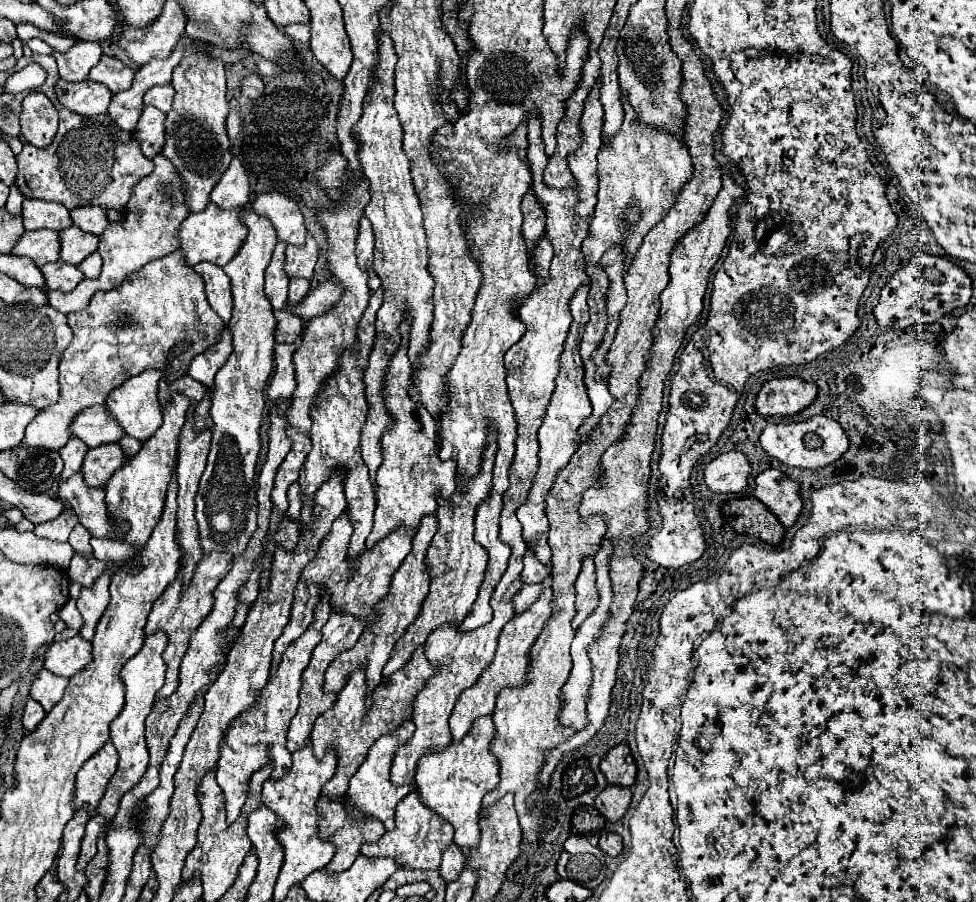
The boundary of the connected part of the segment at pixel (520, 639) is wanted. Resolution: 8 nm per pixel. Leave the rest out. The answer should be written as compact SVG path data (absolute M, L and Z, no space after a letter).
M547 577L543 581L543 593L541 597L531 605L531 609L527 609L523 615L513 617L501 631L499 635L499 643L497 643L497 651L495 651L495 659L493 663L483 671L483 675L477 679L477 683L469 689L465 689L459 697L459 701L455 703L455 709L449 717L451 723L451 735L453 735L453 743L459 743L473 727L475 719L491 715L495 709L495 701L501 689L505 687L519 687L523 683L527 683L527 671L531 669L529 665L529 651L531 651L531 643L535 643L535 639L539 637L539 631L543 631L543 623L549 619L551 615L551 577Z

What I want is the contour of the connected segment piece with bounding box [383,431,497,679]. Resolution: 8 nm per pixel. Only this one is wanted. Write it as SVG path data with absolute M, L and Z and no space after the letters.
M491 431L487 437L487 451L483 455L481 475L465 485L465 493L455 493L449 503L439 499L439 511L437 511L439 529L437 529L437 533L429 545L427 557L425 557L427 575L431 581L431 591L429 591L427 599L423 601L421 613L415 619L415 623L397 641L395 653L391 655L389 663L383 667L383 679L387 679L387 675L399 671L399 667L403 667L403 663L407 663L411 659L415 647L425 645L431 631L435 631L437 627L441 627L445 623L459 627L461 621L471 611L473 601L477 599L477 591L479 591L483 577L485 577L487 551L479 543L473 541L473 517L475 517L477 505L483 499L487 499L487 495L491 491L491 469L493 469L493 459L495 459L495 447L497 447L495 431Z

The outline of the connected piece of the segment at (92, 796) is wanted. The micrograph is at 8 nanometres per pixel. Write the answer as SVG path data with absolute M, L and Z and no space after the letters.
M107 741L99 753L95 753L77 773L77 789L75 789L75 809L87 809L89 815L95 813L109 779L117 771L117 751L111 741Z

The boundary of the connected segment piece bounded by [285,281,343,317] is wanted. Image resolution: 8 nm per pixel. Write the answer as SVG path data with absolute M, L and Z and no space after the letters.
M325 281L315 291L309 291L309 295L301 303L297 305L287 303L285 309L299 317L325 315L327 311L331 311L331 307L335 307L335 303L339 303L339 297L343 297L343 289L339 287L339 283Z

